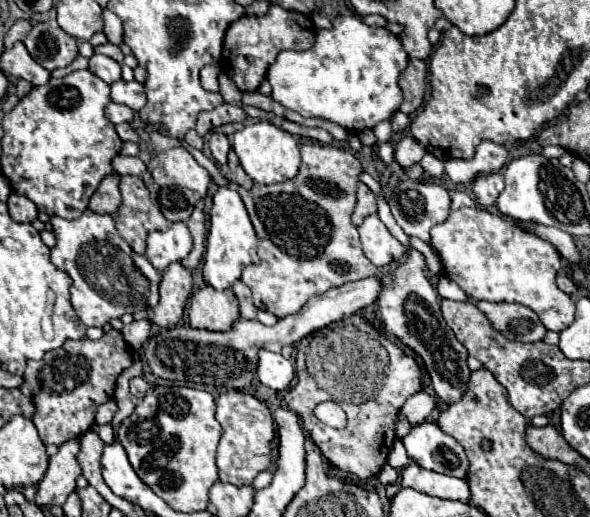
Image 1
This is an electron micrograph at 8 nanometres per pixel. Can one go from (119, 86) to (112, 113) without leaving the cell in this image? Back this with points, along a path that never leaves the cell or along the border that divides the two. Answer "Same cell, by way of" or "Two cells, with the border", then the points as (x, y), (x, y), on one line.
Two cells, with the border (112, 100), (115, 103), (127, 105), (127, 107), (130, 107), (134, 112), (137, 113)

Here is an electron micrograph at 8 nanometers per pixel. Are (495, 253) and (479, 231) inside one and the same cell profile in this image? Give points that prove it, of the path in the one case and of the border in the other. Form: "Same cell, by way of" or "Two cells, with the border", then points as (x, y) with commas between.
Same cell, by way of (484, 244)

